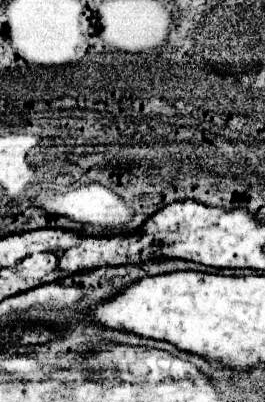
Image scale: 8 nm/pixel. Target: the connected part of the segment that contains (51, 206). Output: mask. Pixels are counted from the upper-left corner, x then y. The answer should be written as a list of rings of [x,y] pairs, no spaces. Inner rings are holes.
[[[96,183],[82,185],[72,191],[64,191],[64,193],[42,189],[42,191],[38,191],[36,205],[46,209],[48,213],[64,215],[64,217],[78,221],[78,223],[90,223],[90,225],[102,225],[102,227],[124,227],[126,223],[132,221],[132,209],[128,205],[124,205],[124,201],[114,191],[110,191],[108,187],[96,185]]]

